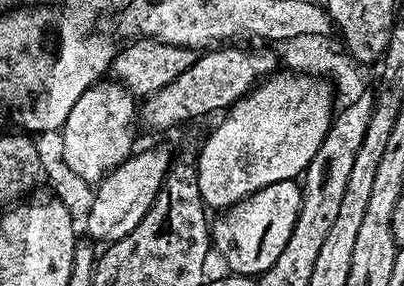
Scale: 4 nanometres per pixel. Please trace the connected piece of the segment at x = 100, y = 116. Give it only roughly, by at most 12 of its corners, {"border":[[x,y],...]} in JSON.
{"border":[[99,80],[61,128],[63,161],[91,184],[134,146],[136,98]]}

